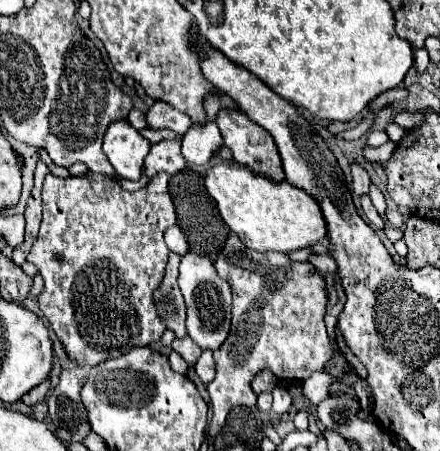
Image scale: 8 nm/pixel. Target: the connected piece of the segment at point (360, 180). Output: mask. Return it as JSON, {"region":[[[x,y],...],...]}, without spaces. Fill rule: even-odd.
{"region":[[[353,164],[351,166],[351,174],[353,174],[353,190],[355,190],[355,194],[359,194],[359,196],[367,194],[369,186],[371,186],[371,180],[369,180],[367,172],[361,166]]]}

